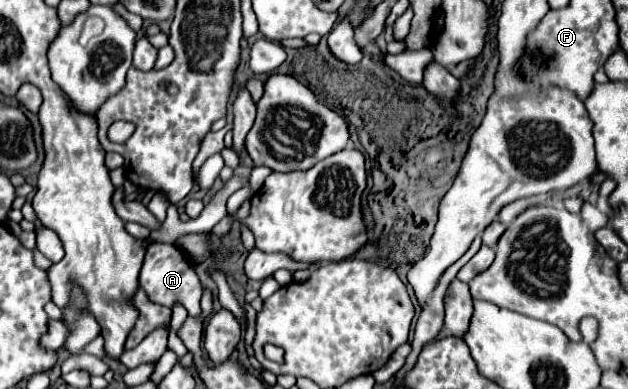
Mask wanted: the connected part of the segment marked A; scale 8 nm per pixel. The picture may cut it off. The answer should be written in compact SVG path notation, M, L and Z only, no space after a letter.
M151 243L147 247L145 261L141 267L141 285L153 303L171 307L175 301L181 301L185 305L185 309L189 311L189 315L193 315L193 317L201 315L199 301L201 301L203 289L201 289L199 277L195 275L193 263L187 259L187 255L183 251L179 251L179 247L169 245L169 243Z

